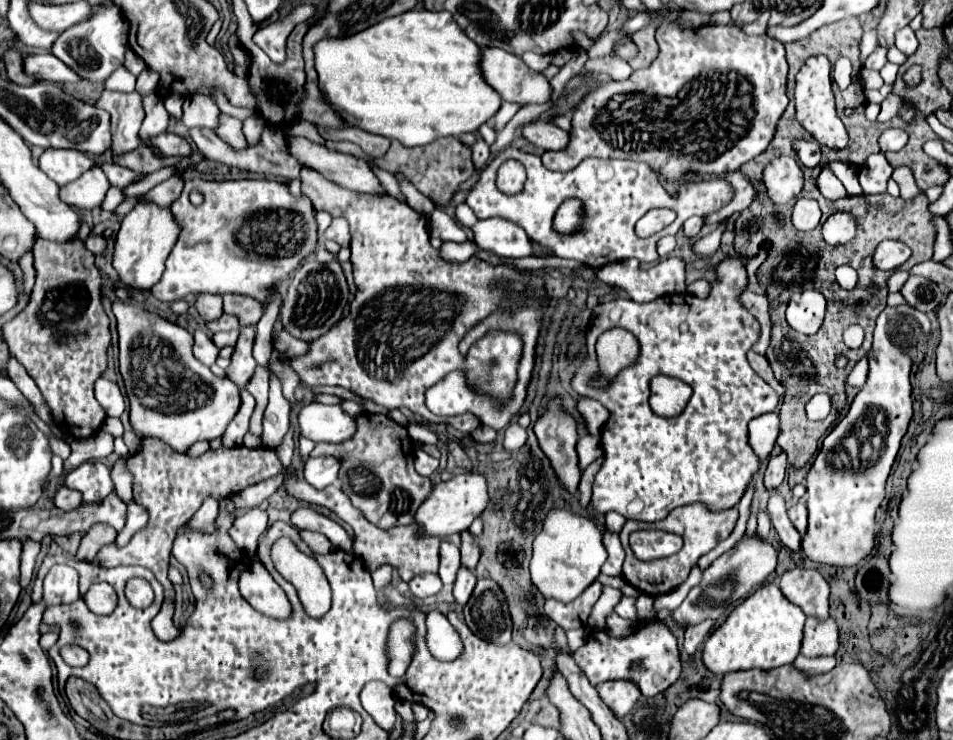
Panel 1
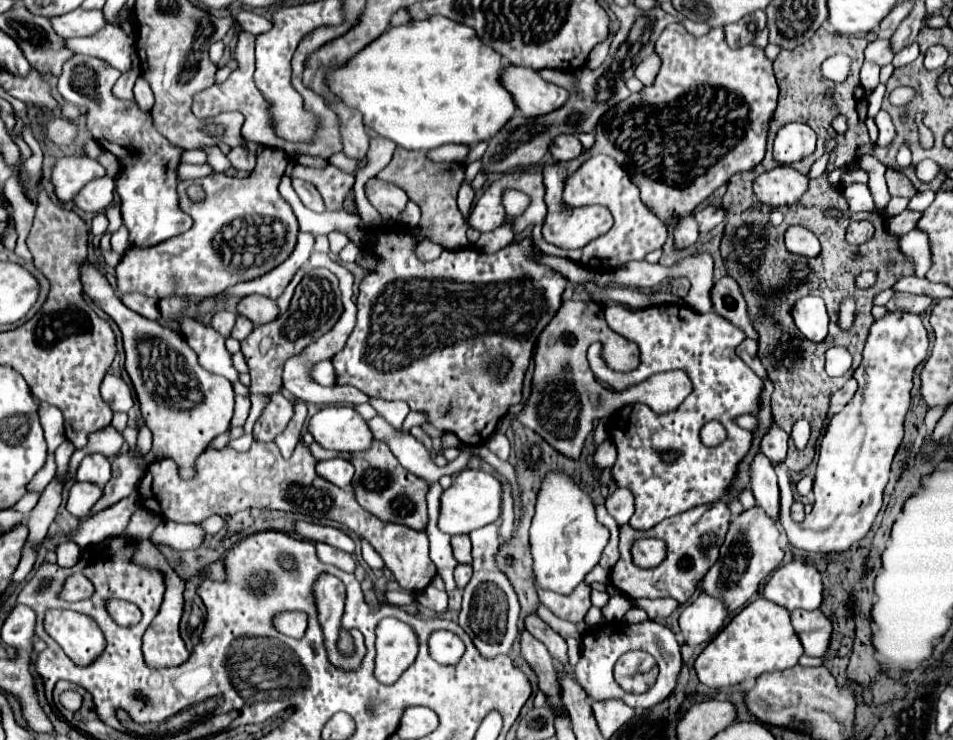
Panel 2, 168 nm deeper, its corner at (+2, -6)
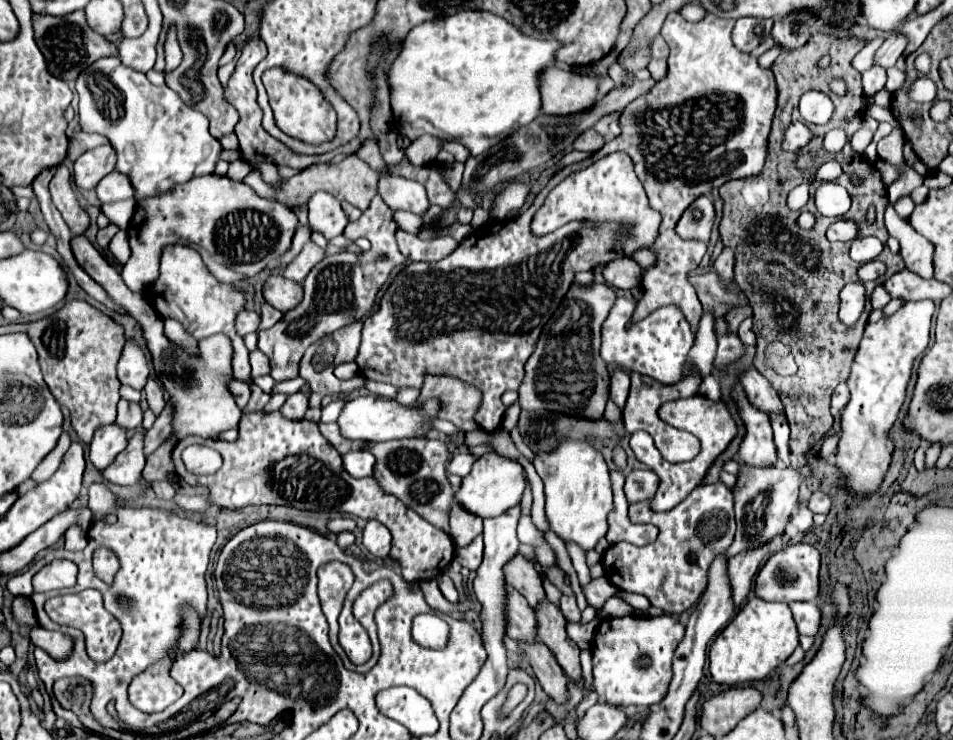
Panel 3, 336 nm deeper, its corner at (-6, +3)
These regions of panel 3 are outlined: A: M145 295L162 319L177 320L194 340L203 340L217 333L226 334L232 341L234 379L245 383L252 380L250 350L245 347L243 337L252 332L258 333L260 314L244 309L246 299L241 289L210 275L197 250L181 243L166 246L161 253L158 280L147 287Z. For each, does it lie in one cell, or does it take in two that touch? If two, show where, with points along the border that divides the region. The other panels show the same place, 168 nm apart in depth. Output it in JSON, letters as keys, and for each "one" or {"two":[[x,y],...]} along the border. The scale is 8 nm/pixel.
{"A":{"two":[[243,309],[236,314],[234,320],[235,331],[242,337]]}}

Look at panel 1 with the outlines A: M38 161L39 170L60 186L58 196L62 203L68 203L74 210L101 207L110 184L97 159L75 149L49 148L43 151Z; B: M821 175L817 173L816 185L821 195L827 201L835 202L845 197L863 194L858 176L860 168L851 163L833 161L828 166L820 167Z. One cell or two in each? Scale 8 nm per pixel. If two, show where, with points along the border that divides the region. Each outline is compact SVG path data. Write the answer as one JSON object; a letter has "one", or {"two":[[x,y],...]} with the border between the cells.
{"A":{"two":[[98,162],[79,175],[60,187]]},"B":{"two":[[828,165],[828,168],[843,185],[848,195]]}}

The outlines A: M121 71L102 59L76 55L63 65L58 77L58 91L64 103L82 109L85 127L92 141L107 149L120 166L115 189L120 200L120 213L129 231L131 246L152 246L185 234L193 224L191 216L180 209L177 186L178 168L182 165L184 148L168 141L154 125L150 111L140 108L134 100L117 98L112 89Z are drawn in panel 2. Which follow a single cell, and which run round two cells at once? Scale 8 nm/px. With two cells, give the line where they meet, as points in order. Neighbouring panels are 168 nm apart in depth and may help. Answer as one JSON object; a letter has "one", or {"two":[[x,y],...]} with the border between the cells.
{"A":"one"}

